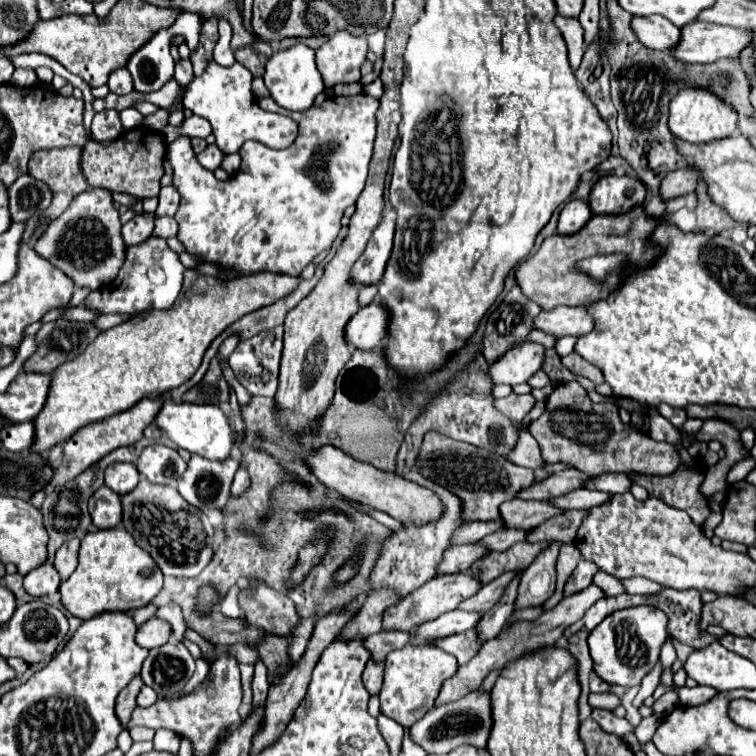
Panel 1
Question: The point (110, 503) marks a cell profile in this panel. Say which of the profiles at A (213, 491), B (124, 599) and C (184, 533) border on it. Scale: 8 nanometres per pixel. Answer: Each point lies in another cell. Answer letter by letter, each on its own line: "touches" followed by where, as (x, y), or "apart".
A: apart
B: touches (107, 528)
C: touches (121, 510)

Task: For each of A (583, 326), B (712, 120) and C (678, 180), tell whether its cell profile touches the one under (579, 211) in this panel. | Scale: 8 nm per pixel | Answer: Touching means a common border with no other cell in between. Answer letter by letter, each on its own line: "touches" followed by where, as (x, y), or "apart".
A: apart
B: apart
C: apart

